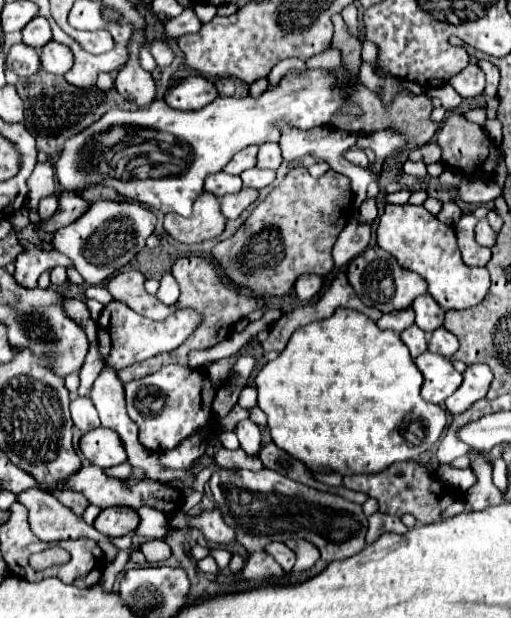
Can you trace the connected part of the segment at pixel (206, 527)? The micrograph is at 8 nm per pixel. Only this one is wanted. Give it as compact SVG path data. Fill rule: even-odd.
M218 508L202 512L202 514L194 514L194 516L186 516L184 512L178 512L178 516L170 520L170 524L174 528L196 528L204 534L208 542L214 542L220 546L232 546L236 542L234 528L230 528L224 522L222 512Z

